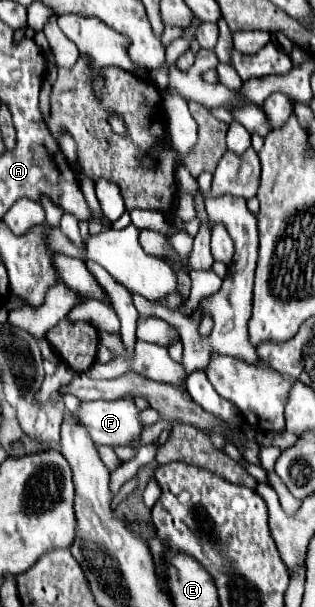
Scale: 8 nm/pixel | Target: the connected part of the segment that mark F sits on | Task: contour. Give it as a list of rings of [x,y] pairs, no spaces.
[[[132,397],[118,401],[82,401],[72,419],[86,427],[96,445],[130,445],[142,431]]]

